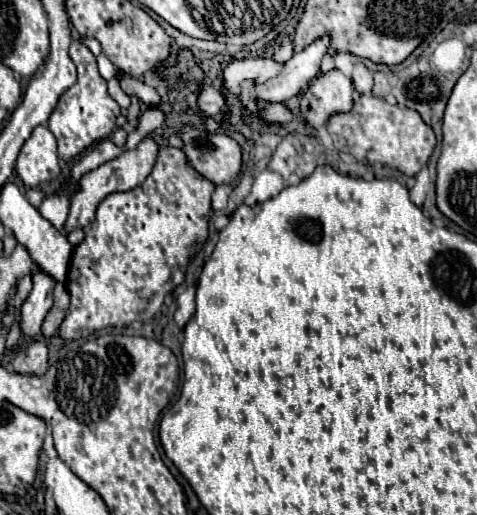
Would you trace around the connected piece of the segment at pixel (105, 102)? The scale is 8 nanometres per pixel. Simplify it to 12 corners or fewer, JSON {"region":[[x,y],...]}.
{"region":[[72,42],[78,80],[48,120],[70,162],[116,128],[120,106],[94,54]]}

